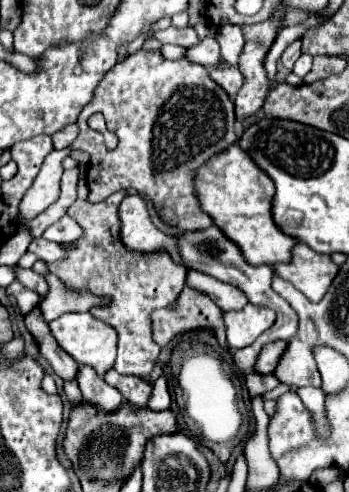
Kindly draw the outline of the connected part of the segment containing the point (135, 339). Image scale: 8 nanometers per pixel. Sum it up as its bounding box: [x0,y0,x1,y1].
[50,190,188,378]

